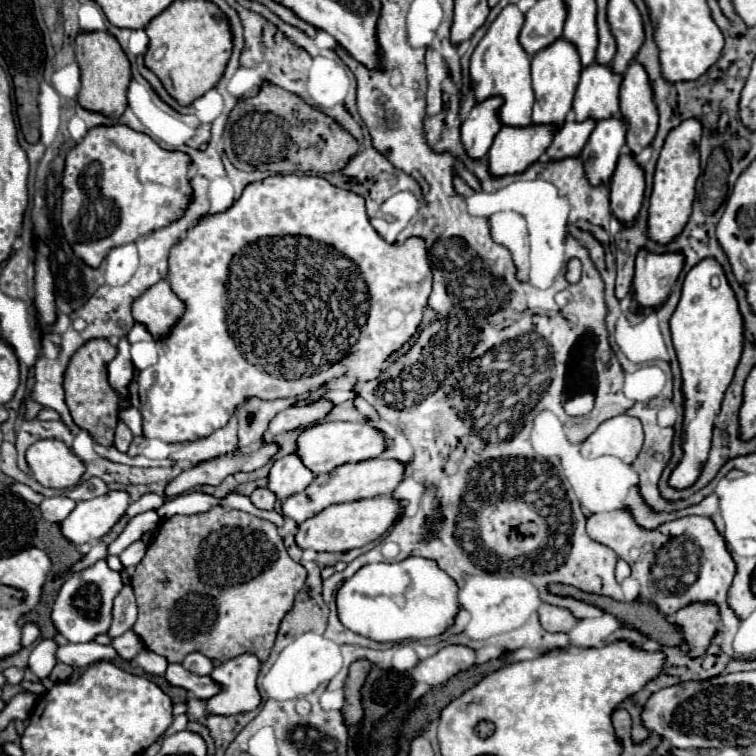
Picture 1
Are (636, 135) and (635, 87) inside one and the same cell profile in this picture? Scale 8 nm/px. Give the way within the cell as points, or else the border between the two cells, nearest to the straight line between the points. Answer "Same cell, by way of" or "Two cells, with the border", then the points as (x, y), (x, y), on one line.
Same cell, by way of (631, 111)

